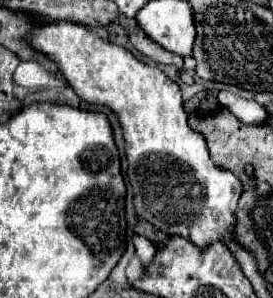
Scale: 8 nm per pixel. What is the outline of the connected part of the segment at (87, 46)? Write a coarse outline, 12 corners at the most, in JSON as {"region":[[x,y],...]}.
{"region":[[69,21],[33,51],[115,111],[139,217],[233,239],[241,181],[159,67]]}

